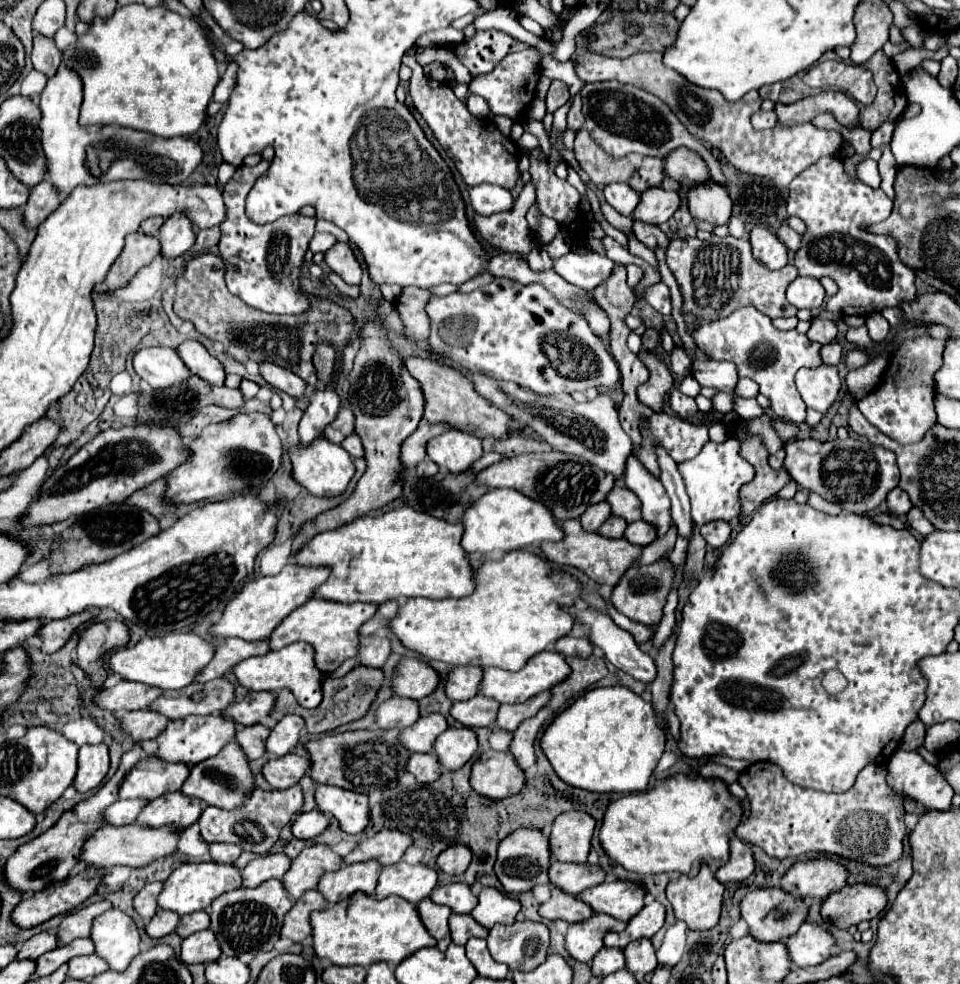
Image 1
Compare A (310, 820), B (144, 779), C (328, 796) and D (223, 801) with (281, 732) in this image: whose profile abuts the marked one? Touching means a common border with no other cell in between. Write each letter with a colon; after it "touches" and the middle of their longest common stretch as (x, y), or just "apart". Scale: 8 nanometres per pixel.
A: apart
B: apart
C: apart
D: apart

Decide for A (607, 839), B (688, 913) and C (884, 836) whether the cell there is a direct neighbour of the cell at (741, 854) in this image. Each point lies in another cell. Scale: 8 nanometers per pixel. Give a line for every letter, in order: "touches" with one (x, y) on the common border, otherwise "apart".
A: touches (728, 856)
B: touches (718, 880)
C: touches (746, 841)

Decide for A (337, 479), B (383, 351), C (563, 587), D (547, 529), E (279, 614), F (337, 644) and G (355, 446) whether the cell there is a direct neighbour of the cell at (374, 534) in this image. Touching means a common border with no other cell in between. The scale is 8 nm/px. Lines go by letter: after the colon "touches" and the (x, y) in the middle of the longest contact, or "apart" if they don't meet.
A: apart
B: touches (330, 530)
C: touches (447, 596)
D: touches (462, 546)
E: touches (316, 565)
F: touches (346, 602)
G: apart

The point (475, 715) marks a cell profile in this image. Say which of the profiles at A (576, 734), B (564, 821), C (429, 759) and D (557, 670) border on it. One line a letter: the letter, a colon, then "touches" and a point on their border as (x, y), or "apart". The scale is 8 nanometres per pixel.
A: apart
B: apart
C: apart
D: touches (490, 696)

